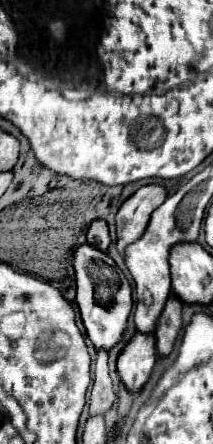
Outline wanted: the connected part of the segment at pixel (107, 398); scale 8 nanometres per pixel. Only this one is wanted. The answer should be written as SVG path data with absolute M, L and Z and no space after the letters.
M97 349L93 369L95 369L95 379L93 379L93 387L91 387L89 413L103 415L105 411L109 411L113 407L113 403L117 399L111 377L109 377L109 369L107 369L107 353L103 349Z

